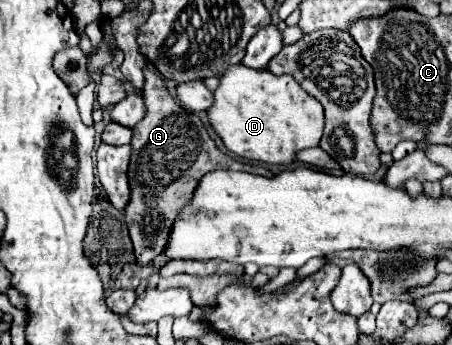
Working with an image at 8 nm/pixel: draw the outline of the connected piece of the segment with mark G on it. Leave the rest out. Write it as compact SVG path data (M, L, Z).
M143 68L145 72L145 116L133 128L131 140L131 164L129 164L129 184L131 184L131 202L125 208L125 222L129 228L129 236L133 240L133 252L137 264L145 266L155 256L163 254L169 242L169 234L173 230L173 222L179 216L185 202L193 198L193 192L199 180L213 170L241 170L249 174L259 174L265 178L273 178L273 172L261 164L245 164L237 162L225 152L217 148L207 128L193 112L181 108L171 94L167 92L163 78Z

